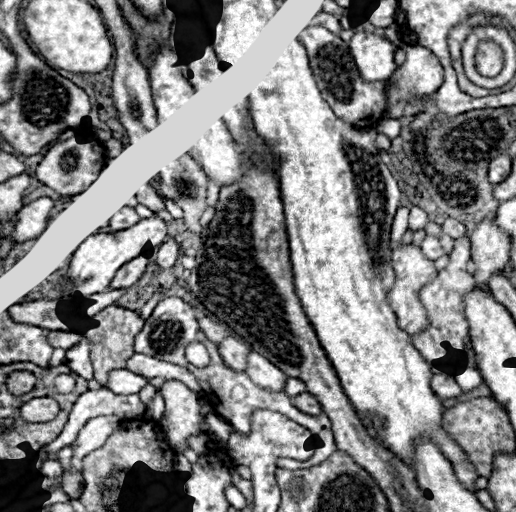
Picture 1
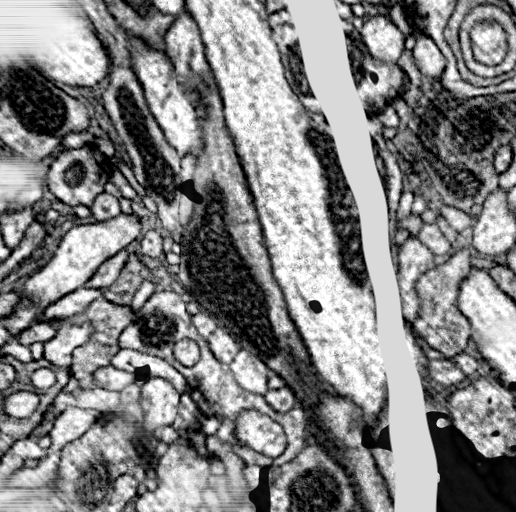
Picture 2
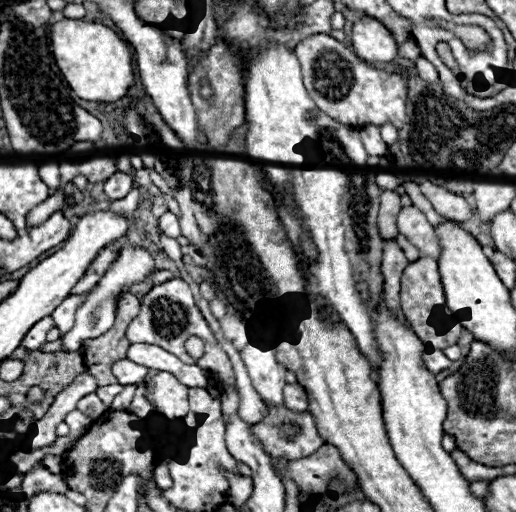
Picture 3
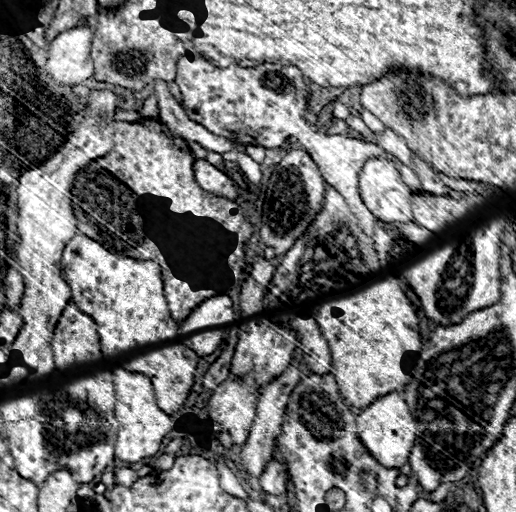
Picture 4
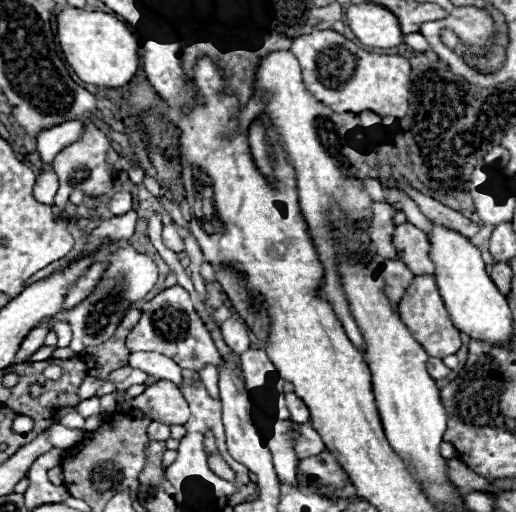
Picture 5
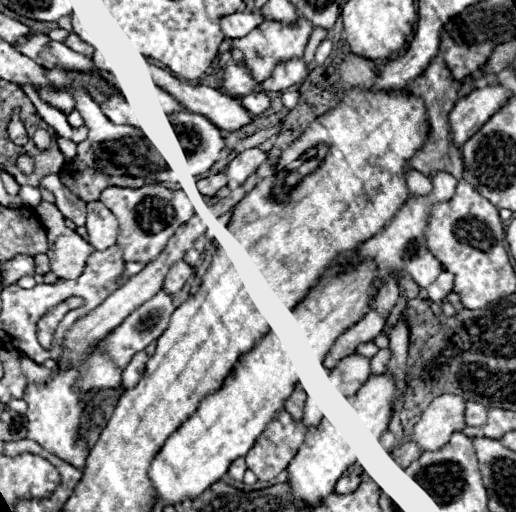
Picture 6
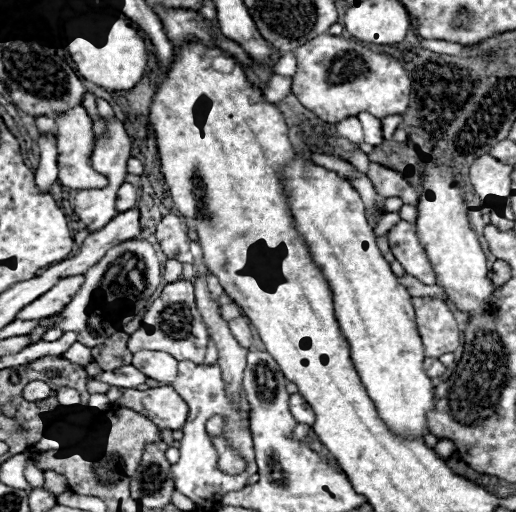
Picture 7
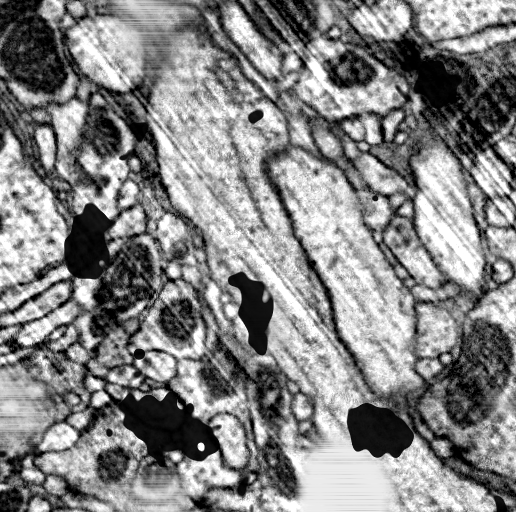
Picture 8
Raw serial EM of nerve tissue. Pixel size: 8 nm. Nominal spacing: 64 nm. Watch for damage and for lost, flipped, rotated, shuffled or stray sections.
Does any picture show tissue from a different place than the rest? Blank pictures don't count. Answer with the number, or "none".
4

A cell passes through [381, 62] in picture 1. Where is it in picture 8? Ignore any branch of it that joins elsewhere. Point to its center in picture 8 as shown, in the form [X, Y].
[383, 17]

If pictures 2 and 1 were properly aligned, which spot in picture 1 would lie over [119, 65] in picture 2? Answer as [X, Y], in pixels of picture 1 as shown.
[126, 53]

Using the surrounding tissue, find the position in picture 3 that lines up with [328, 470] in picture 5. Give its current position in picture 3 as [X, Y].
[328, 466]

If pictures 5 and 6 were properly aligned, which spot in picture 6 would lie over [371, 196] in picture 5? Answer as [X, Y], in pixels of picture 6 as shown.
[380, 317]

